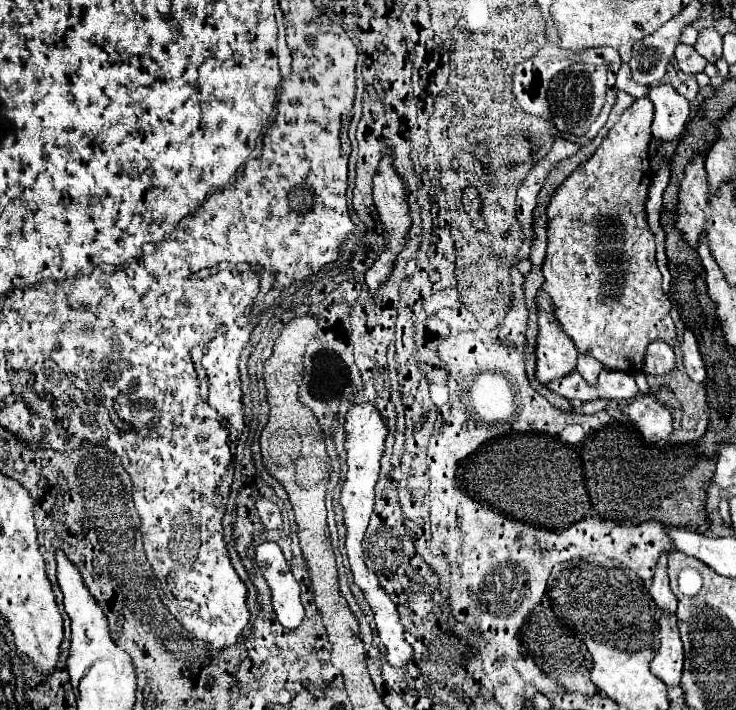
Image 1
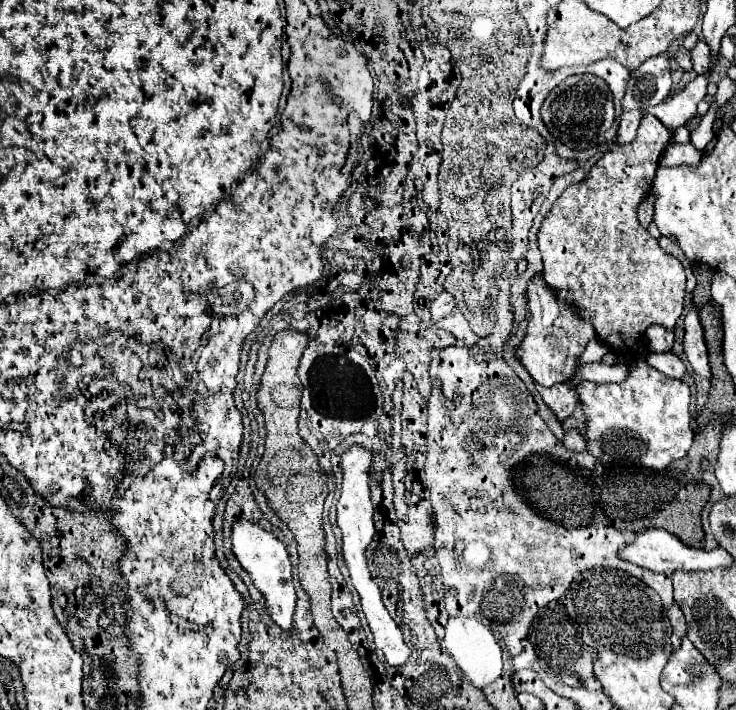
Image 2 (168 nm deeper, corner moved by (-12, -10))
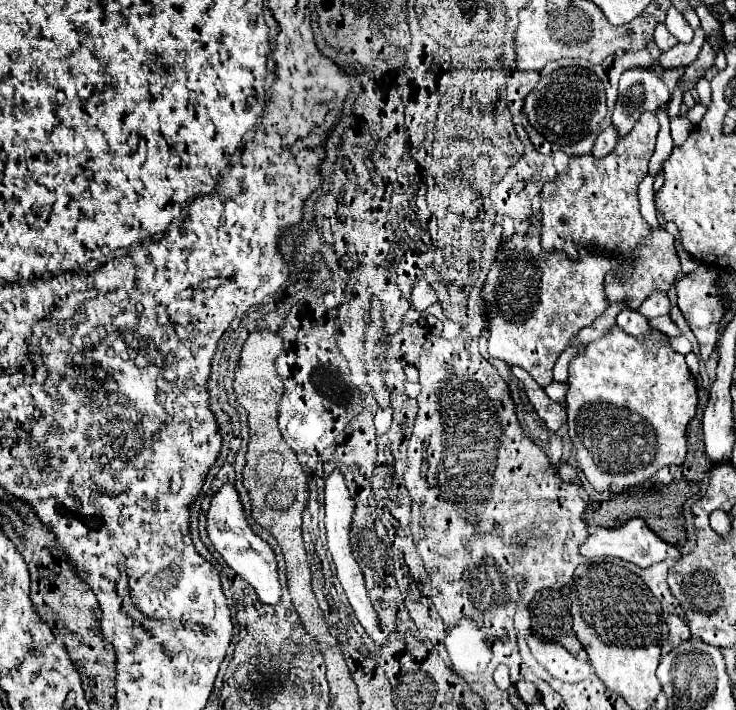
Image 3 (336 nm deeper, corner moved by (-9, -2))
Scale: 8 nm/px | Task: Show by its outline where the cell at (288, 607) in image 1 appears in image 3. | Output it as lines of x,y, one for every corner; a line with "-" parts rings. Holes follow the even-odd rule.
225,484
211,500
211,508
207,514
207,534
213,540
219,554
231,566
231,570
255,588
255,592
263,604
275,606
281,602
281,582
279,582
279,570
277,570
277,556
275,556
273,548
259,534
253,532
251,524
245,518
243,504
241,504
241,500
231,484

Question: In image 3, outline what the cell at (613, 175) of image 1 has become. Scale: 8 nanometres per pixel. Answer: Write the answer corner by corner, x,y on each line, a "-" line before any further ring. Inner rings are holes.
645,112
629,136
621,138
613,152
603,158
593,154
577,156
569,162
569,172
557,176
541,190
541,246
547,252
561,250
577,260
579,248
595,248
597,252
621,258
619,266
605,276
605,294
611,302
627,302
637,310
653,292
669,292
675,284
681,264
675,252
675,238
665,230
653,230
639,214
637,186
647,174
649,158
655,150
659,120
655,112

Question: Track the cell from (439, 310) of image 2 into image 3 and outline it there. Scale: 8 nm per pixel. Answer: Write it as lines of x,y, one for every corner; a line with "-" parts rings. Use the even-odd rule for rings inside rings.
419,280
417,284
415,284
415,288
413,288
413,306
419,310
419,312
423,312
423,310
427,310
431,304
435,304
437,302
437,294
435,294
435,290
431,288
431,284
427,282
427,280

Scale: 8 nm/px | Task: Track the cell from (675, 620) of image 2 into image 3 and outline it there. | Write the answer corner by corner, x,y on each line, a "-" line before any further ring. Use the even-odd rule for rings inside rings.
671,614
671,616
667,618
667,626
669,626
669,638
663,642
663,654
671,652
677,644
685,642
685,640
691,636
689,626
683,622
683,618
681,618
681,616

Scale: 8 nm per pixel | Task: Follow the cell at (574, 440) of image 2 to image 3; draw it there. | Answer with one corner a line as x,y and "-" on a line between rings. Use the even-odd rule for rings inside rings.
565,462
559,468
560,476
564,482
575,483
580,489
582,488
582,482
578,477
577,471
574,467
572,467
568,462

